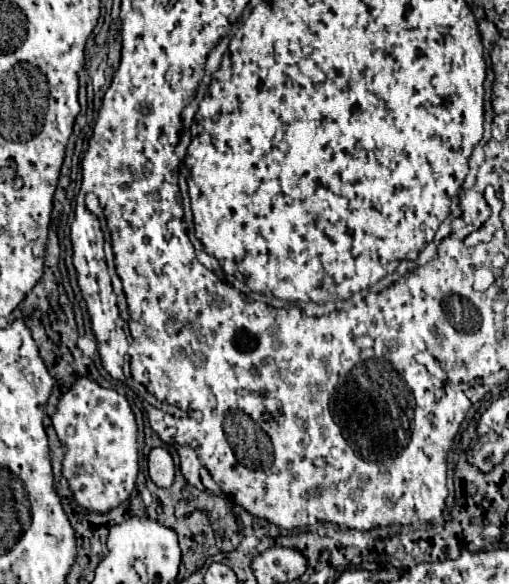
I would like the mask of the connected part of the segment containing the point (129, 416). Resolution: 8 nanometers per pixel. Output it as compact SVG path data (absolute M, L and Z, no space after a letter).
M78 377L70 391L58 401L52 425L62 445L66 445L62 467L74 501L96 513L106 513L124 503L134 491L138 477L136 419L126 397L100 387L88 377Z

